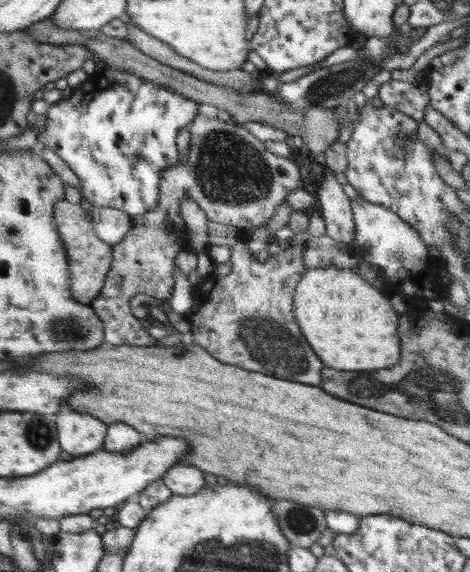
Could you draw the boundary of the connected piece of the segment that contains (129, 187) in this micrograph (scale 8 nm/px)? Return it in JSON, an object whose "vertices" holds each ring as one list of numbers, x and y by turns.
{"vertices":[[105,67,96,73,96,76,88,76,86,80,86,90,80,86,78,89,74,89,72,94,66,100,60,100,51,105,47,110,48,119,46,120,46,129,44,132,40,132,37,140,38,145,46,146,50,150,54,150,62,160,66,161,66,164,75,172,75,175,79,178,79,188,81,188,81,196,83,199,90,202,93,206,114,208,123,210,124,212,136,216,144,214,150,209,155,208,159,197,159,184,160,177,159,171,175,165,180,161,179,153,176,147,176,134,186,124,191,123,194,117,198,114,199,103,184,96,178,94,166,87,160,87,156,83,150,83,146,79,142,79,140,75,134,75,134,73,128,73,126,70,118,70,117,68]]}

